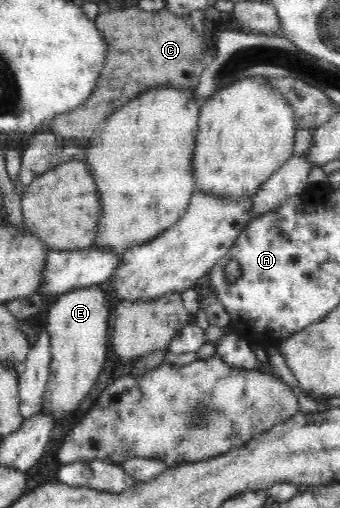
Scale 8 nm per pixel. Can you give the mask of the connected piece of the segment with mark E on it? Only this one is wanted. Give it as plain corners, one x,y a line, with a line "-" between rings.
102,285
80,289
54,301
44,326
50,336
51,367
38,413
48,413
52,419
62,419
80,407
78,403
82,403
90,393
104,367
111,318
111,306

